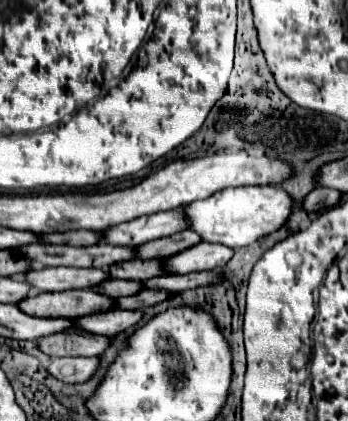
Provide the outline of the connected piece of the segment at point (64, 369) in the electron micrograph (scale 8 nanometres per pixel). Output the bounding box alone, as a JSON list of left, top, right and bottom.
[47,357,99,383]

